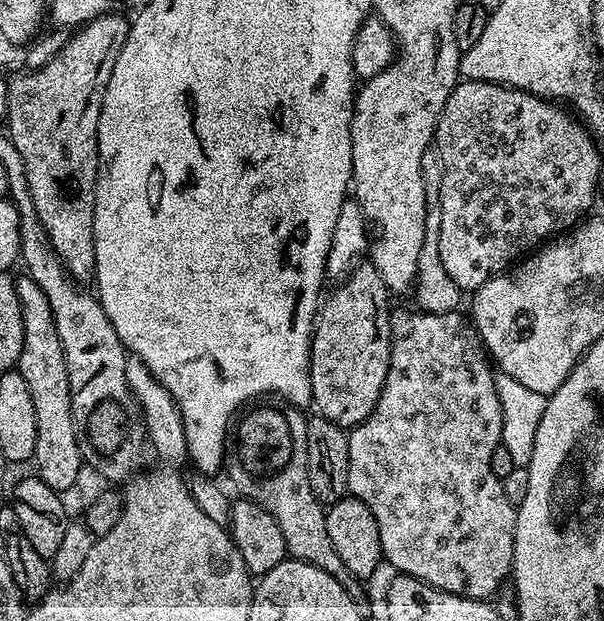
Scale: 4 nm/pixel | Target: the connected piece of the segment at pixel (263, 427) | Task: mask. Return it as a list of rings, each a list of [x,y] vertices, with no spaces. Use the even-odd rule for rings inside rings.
[[[284,400],[270,402],[273,402],[270,406],[254,405],[249,408],[254,410],[246,409],[236,419],[231,434],[231,449],[227,454],[229,478],[242,499],[257,502],[264,510],[271,512],[271,516],[275,516],[279,532],[283,532],[288,557],[323,568],[323,572],[335,576],[335,580],[343,584],[357,603],[364,603],[362,579],[356,578],[339,558],[328,535],[326,507],[321,505],[315,492],[311,492],[311,480],[307,480],[306,415],[301,415],[304,413],[298,407]]]

